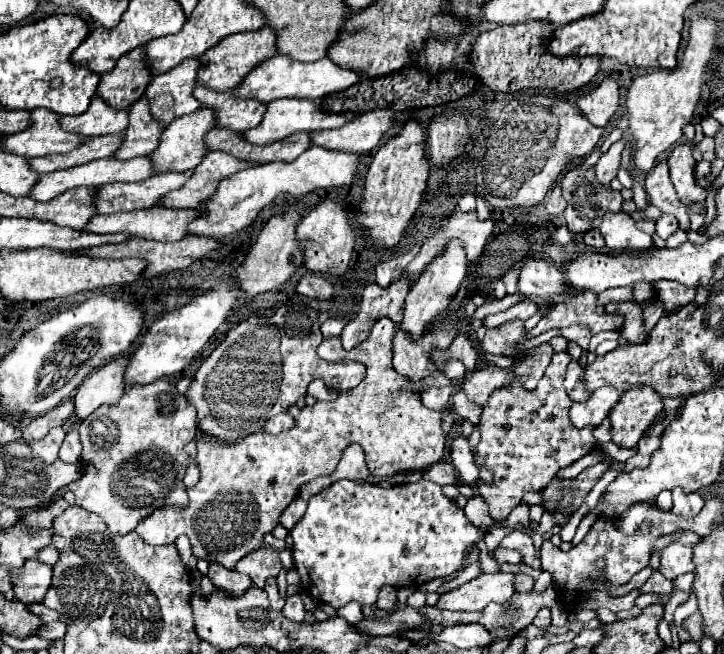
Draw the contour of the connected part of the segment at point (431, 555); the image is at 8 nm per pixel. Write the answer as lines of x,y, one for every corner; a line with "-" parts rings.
340,479
322,493
308,499
308,509
294,525
290,535
294,539
292,555
300,575
300,585
308,591
312,589
310,593
314,601
328,603
334,609
340,609
350,601
358,601
360,605
374,605
384,585
418,585
418,577
420,585
424,585
436,577
446,577
458,571
466,549
478,545
478,541
484,539
482,529
466,519
458,501
446,497
438,483
426,479
418,483
394,485
390,489
378,487
374,483

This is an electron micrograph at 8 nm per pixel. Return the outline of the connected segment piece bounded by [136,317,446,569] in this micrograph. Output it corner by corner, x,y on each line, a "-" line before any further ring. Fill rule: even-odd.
383,317
372,325
368,339
356,345
354,349
346,351
340,343
340,337
326,337
318,345
318,353
326,361
342,361
342,359
356,359
366,365
364,381
348,391
340,391
336,401
316,401
312,407
304,407
296,417
296,425
280,435
272,435
266,431
252,433
244,439
234,443
222,443
214,437
202,435
198,443
198,461
200,461
200,481
194,487
188,487
186,493
190,497
188,507
160,507
154,509
148,517
144,517
136,533
150,545
168,545
174,543
178,535
188,535
192,543
194,557
220,563
228,569
234,569
236,561
242,559
246,553
252,553
264,545
264,533
272,531
280,521
280,513
296,499
298,489
302,483
312,481
320,475
330,475
342,451
350,443
360,443
366,455
366,465
372,475
390,477
396,473
406,471
422,471
434,463
438,463
446,449
446,435
440,429
440,413
422,405
420,395
414,391
412,381
400,375
392,364
393,349
392,339
395,324
390,319

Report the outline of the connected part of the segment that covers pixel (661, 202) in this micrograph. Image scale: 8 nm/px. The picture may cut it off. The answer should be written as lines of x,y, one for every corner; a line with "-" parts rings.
658,161
646,175
646,193
650,197
650,203
656,205
662,213
674,215
682,229
690,227
686,205
680,203
676,189
672,189
672,181
668,175
668,161

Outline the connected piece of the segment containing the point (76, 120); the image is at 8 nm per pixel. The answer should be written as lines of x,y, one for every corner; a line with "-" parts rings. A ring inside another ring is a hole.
92,97
88,111
82,115
60,115
58,123
62,129
80,133
80,135
108,135
108,133
120,133
128,125
128,111
118,111
108,107
100,97

